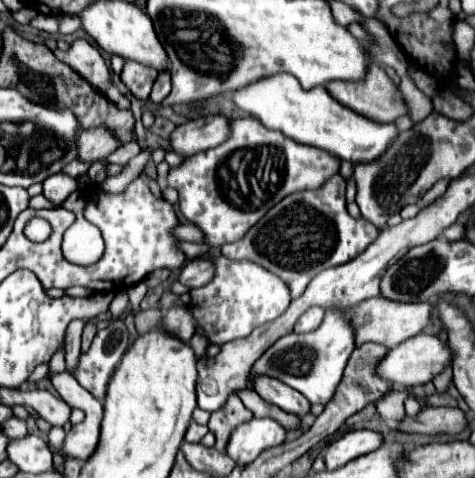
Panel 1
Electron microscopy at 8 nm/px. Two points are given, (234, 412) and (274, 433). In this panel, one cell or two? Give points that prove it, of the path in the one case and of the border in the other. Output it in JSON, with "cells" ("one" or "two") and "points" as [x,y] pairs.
{"cells":"two","points":[[226,453],[231,433],[239,425],[248,423],[254,418]]}

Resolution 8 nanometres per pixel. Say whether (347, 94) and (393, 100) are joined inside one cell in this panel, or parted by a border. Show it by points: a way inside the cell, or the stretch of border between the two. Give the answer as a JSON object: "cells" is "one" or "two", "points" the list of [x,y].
{"cells":"one","points":[[370,94]]}

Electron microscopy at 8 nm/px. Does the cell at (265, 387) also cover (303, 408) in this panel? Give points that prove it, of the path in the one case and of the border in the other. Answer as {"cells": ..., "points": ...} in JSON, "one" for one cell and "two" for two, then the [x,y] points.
{"cells":"one","points":[[280,399],[302,410]]}

